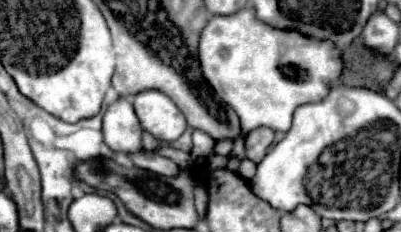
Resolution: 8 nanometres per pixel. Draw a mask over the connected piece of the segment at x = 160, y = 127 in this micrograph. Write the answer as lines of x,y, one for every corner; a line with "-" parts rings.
154,89
136,95
134,111
142,127
158,141
174,141
188,127
184,113
174,105
174,101

